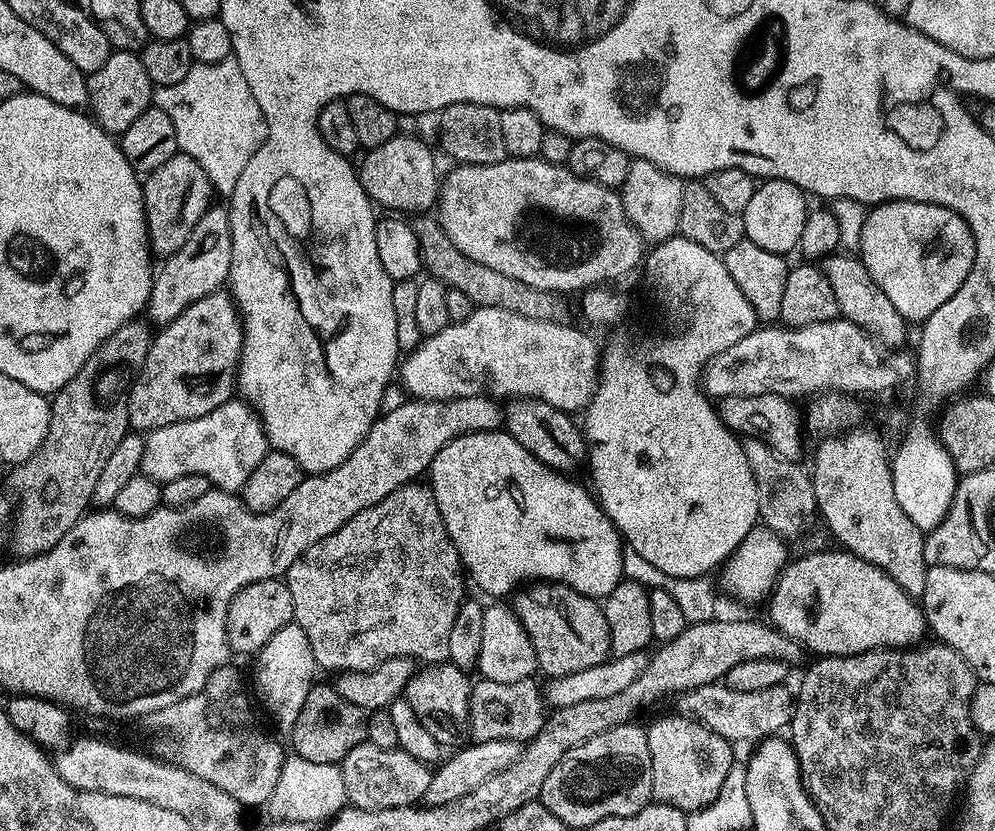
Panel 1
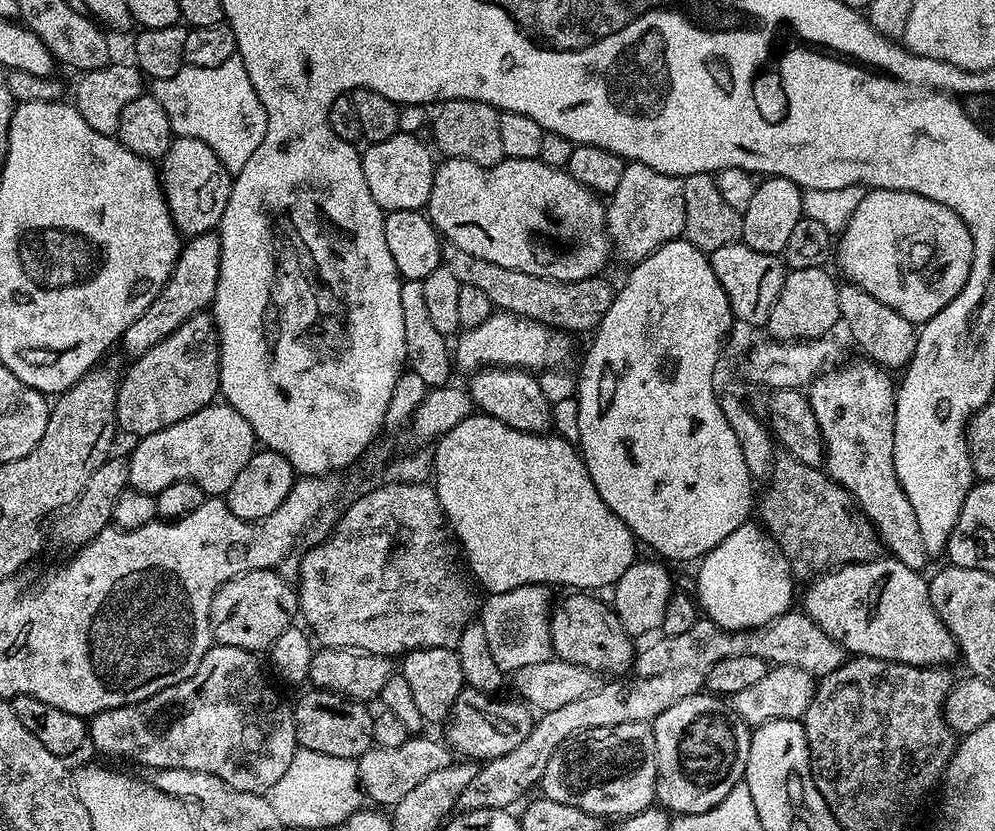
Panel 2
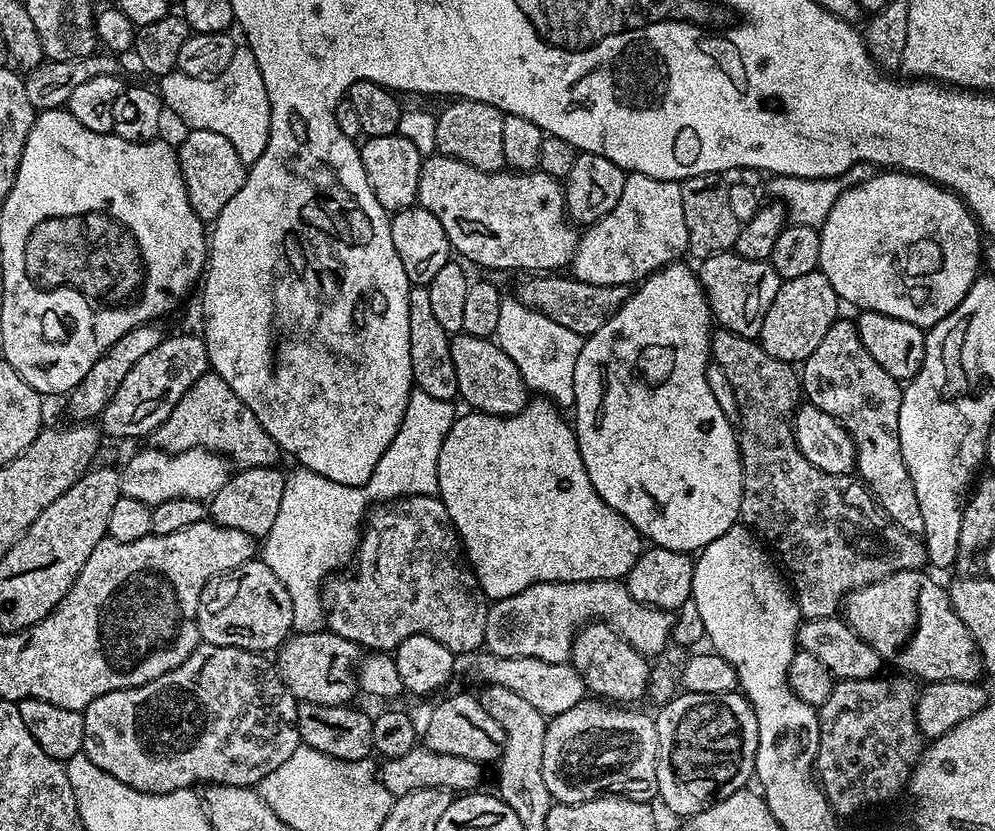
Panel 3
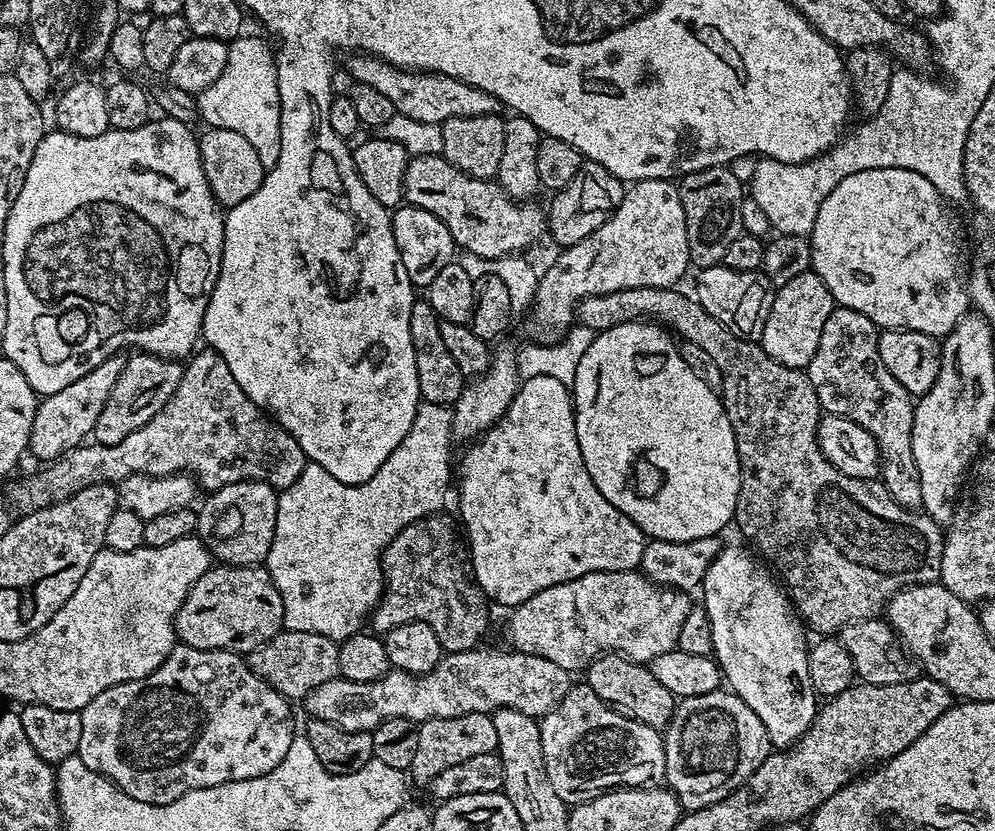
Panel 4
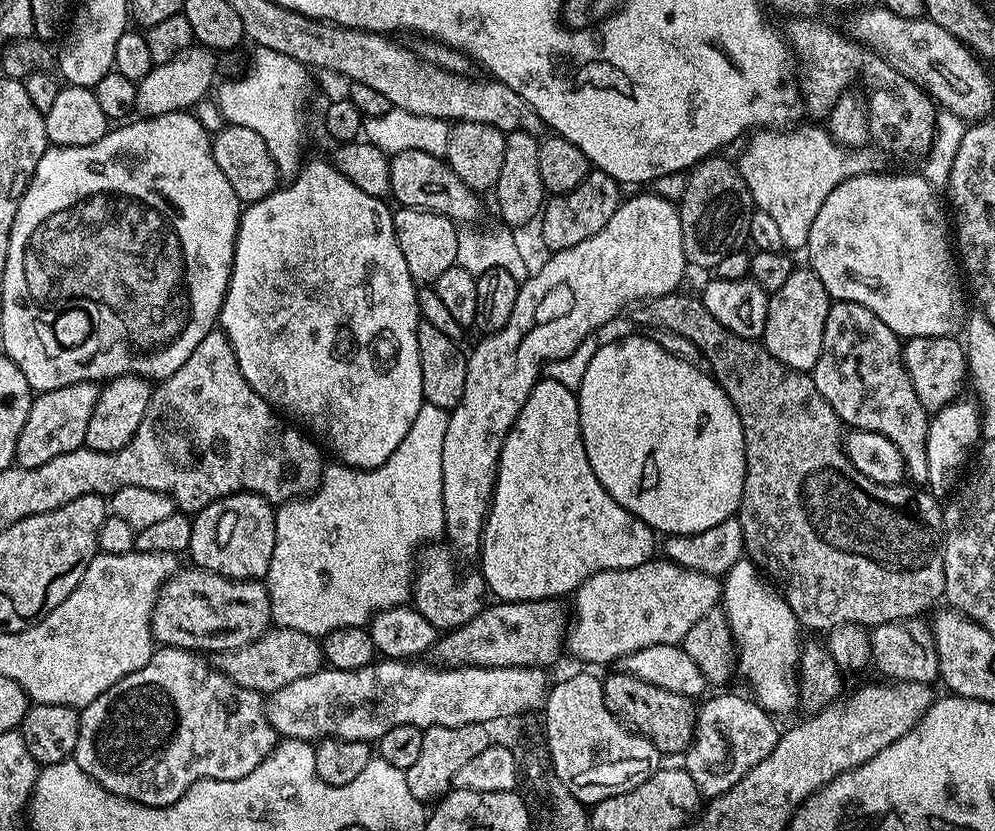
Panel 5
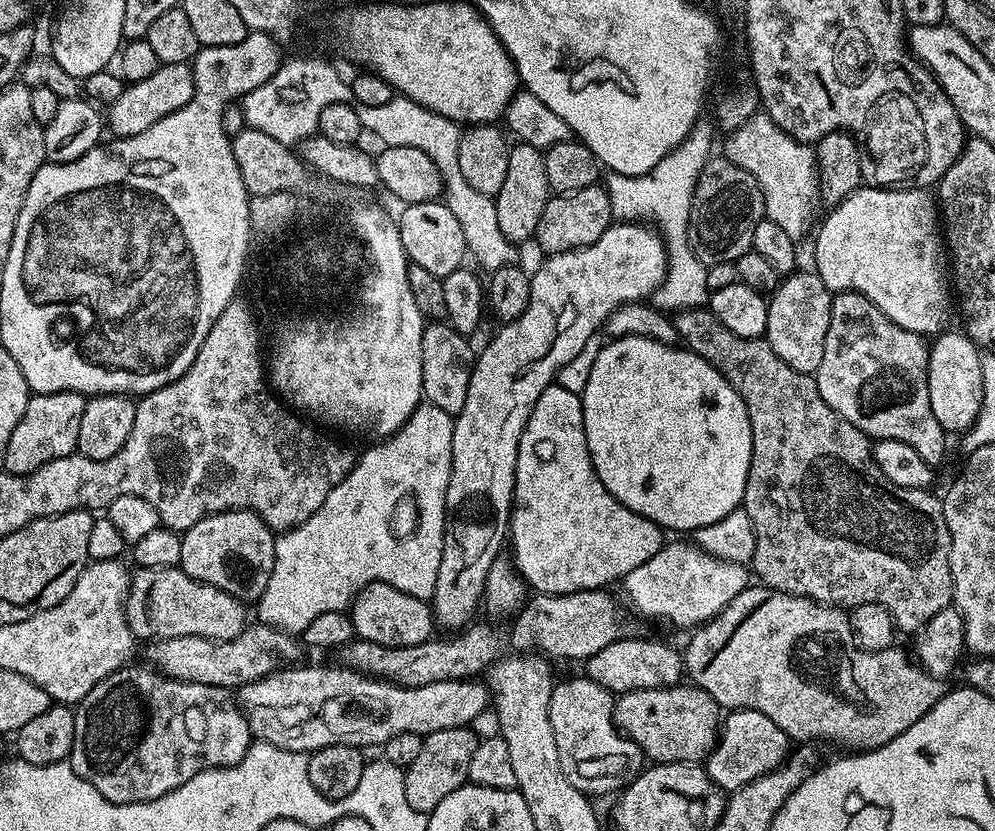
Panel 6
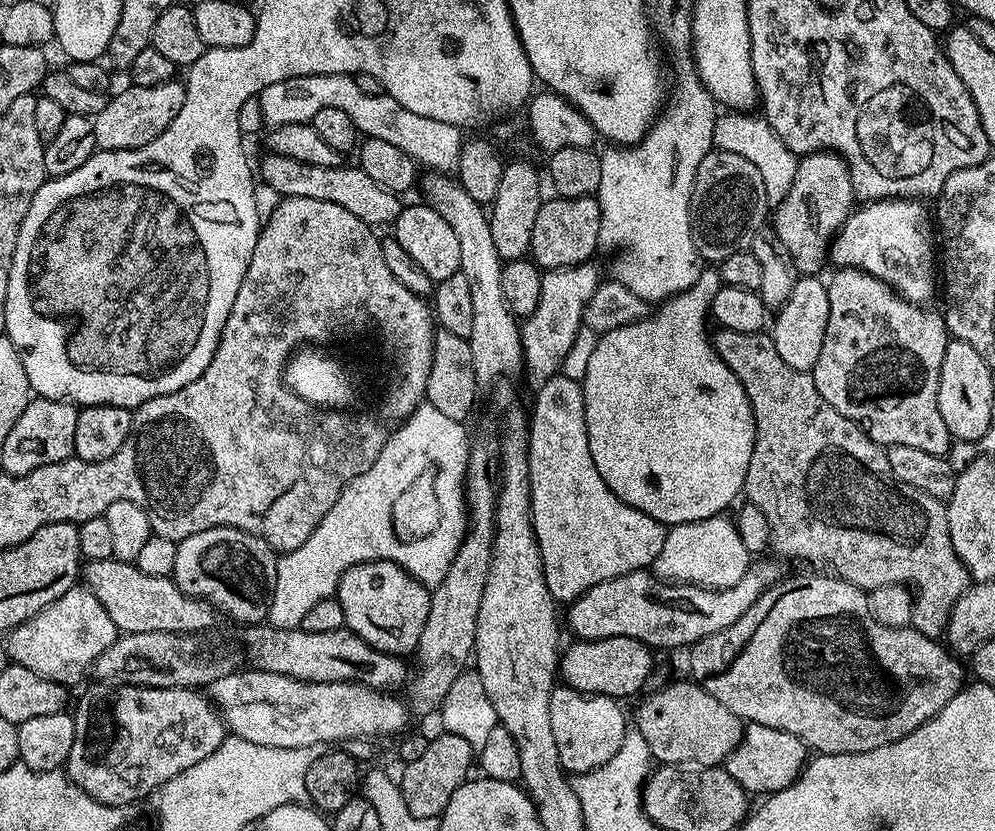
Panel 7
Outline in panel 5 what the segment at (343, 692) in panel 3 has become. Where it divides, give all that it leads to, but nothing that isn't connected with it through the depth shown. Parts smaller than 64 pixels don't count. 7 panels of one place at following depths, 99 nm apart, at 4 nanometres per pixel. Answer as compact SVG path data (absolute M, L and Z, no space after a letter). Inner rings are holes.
M275 626L269 627L268 631L246 646L219 653L214 660L215 667L226 674L230 682L238 682L238 686L246 686L246 690L261 694L277 692L282 690L282 686L290 686L290 682L298 682L298 678L307 678L320 671L324 663L324 650L317 637L302 634L302 630Z

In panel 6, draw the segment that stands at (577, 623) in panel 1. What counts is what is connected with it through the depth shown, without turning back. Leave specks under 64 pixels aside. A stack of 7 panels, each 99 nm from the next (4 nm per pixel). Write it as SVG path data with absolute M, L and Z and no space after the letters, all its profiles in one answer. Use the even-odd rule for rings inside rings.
M681 682L672 688L647 688L619 693L614 700L614 719L623 735L634 741L652 764L695 764L707 761L716 738L720 734L722 709L706 694L688 682Z

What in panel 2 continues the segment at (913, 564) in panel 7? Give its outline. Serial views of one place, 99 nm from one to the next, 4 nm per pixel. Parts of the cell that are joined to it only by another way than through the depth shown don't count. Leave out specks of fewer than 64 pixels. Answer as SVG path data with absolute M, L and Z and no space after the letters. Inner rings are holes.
M459 250L451 254L450 267L460 283L478 286L478 290L482 290L482 294L490 298L493 309L501 312L513 312L515 316L537 320L548 328L573 334L572 332L591 333L599 328L606 310L610 310L614 288L604 281L603 275L591 276L585 280L547 280L541 276L519 272L517 268L494 266L494 262L474 258ZM787 454L781 455L773 463L772 474L770 479L767 481L768 489L764 492L764 497L759 497L758 508L760 504L760 517L758 517L759 523L768 531L773 538L776 539L776 545L782 550L782 554L790 562L792 567L793 577L799 578L800 576L804 579L804 582L811 581L813 578L826 573L831 572L834 568L841 568L844 564L861 564L867 560L875 560L881 555L882 552L882 541L875 528L872 527L871 522L869 522L868 517L861 514L854 507L854 501L851 496L849 496L848 491L845 490L840 484L835 484L830 477L828 477L827 471L821 470L819 467L813 466L811 464L803 464L801 460L795 460L794 457Z

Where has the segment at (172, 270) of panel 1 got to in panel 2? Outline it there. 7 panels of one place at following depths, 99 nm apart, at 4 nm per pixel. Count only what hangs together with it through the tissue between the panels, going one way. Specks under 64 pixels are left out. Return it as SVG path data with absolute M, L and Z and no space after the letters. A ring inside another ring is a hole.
M215 231L203 232L201 236L191 237L181 247L180 257L176 260L174 270L168 279L168 285L161 290L158 298L150 302L150 306L124 331L122 345L128 358L146 354L146 350L154 350L158 342L170 338L182 322L191 316L205 311L211 305L218 286L218 270L220 269L220 237Z

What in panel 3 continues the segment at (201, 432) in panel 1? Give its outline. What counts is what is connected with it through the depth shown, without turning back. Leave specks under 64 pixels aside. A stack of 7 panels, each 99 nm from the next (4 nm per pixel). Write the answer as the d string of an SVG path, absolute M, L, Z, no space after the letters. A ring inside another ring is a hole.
M147 446L136 452L120 473L120 495L126 498L138 498L138 502L157 504L170 502L170 498L194 498L195 500L211 501L212 496L228 480L230 464L225 457L207 448L191 448L185 452L161 452L155 446Z

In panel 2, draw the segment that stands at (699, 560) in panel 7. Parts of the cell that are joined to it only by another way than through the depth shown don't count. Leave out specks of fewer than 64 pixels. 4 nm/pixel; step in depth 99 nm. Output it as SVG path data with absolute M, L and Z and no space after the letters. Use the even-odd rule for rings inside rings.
M527 584L514 590L493 592L488 601L478 608L478 623L486 630L486 642L490 642L490 654L505 674L514 674L522 666L538 666L538 662L553 659L550 634L549 589L543 584Z

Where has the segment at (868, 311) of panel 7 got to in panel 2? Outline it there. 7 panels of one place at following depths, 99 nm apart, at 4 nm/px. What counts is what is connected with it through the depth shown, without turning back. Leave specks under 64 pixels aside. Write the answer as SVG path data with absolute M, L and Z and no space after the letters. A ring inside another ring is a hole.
M867 358L852 360L841 368L829 367L820 373L811 384L807 385L806 395L814 418L818 422L820 436L824 439L823 467L828 477L835 484L840 484L852 497L855 507L868 517L872 527L876 529L883 547L888 548L895 559L910 568L923 569L923 564L930 560L930 554L922 542L922 533L918 527L918 518L914 515L914 506L910 506L910 498L902 490L898 482L898 474L894 470L894 418L896 417L897 385L891 380L889 373L879 364Z

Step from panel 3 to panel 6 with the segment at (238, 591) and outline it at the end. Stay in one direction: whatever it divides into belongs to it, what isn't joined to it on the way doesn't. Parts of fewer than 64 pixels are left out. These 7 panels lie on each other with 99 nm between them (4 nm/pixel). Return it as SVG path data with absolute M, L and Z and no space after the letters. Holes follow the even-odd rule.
M178 566L136 568L131 573L128 601L124 604L130 630L140 642L187 636L229 640L242 634L249 623L250 612L244 608L247 608L245 601L226 594L226 590L218 590L218 586L190 578Z

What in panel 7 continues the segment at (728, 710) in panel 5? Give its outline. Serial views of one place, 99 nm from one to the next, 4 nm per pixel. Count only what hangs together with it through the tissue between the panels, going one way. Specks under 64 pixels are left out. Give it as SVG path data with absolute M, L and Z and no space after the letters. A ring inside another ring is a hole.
M748 724L742 742L738 742L738 746L729 754L722 767L745 792L771 794L786 790L786 786L800 779L800 773L804 771L804 765L809 759L808 745L803 744L794 734L786 734L786 730L774 730L761 724Z

